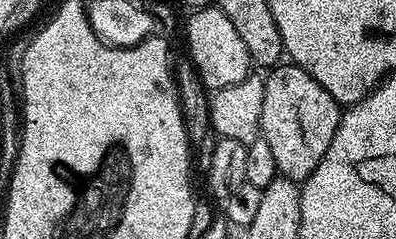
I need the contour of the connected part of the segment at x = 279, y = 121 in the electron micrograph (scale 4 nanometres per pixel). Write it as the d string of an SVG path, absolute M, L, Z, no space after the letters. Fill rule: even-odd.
M291 61L281 62L263 76L262 117L260 118L260 138L270 145L274 165L283 178L303 181L318 169L318 161L326 157L330 141L340 124L341 104L326 93L306 69L297 67Z

